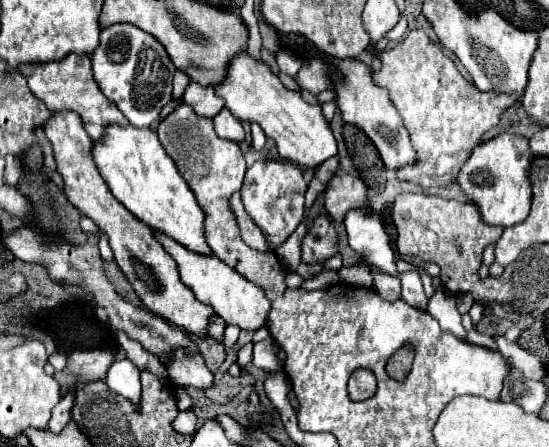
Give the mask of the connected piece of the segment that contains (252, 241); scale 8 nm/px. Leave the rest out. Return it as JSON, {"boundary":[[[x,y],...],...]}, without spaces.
{"boundary":[[[235,193],[235,195],[231,197],[231,209],[233,209],[235,217],[237,217],[237,223],[239,223],[243,241],[245,241],[249,247],[257,249],[257,251],[271,251],[271,247],[269,247],[267,239],[263,237],[263,233],[259,231],[259,227],[255,225],[255,221],[247,215],[247,211],[245,211],[245,207],[243,207],[243,203],[241,203],[239,193]]]}

